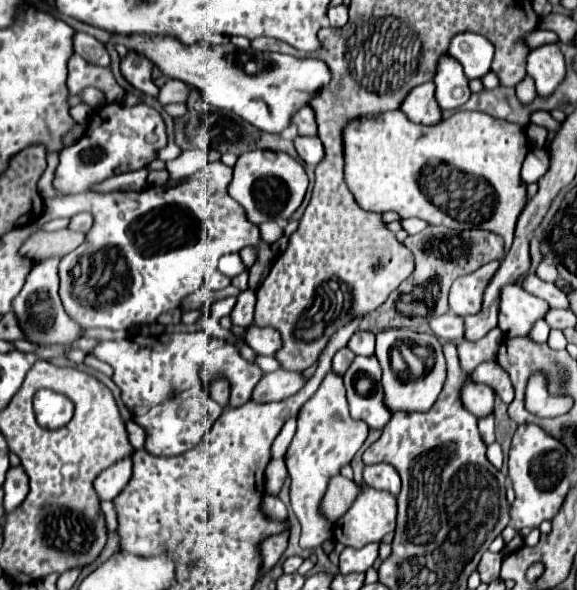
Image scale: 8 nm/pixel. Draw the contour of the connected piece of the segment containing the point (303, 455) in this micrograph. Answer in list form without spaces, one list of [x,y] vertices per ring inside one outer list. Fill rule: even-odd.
[[[328,372],[316,394],[300,408],[298,430],[284,456],[292,480],[290,484],[292,510],[302,524],[302,536],[300,536],[302,548],[318,548],[322,546],[322,542],[332,538],[332,530],[330,530],[332,526],[318,510],[320,500],[328,488],[328,480],[336,476],[340,468],[354,458],[354,454],[364,444],[366,436],[368,436],[368,424],[350,418],[342,378],[336,376],[334,372]]]

